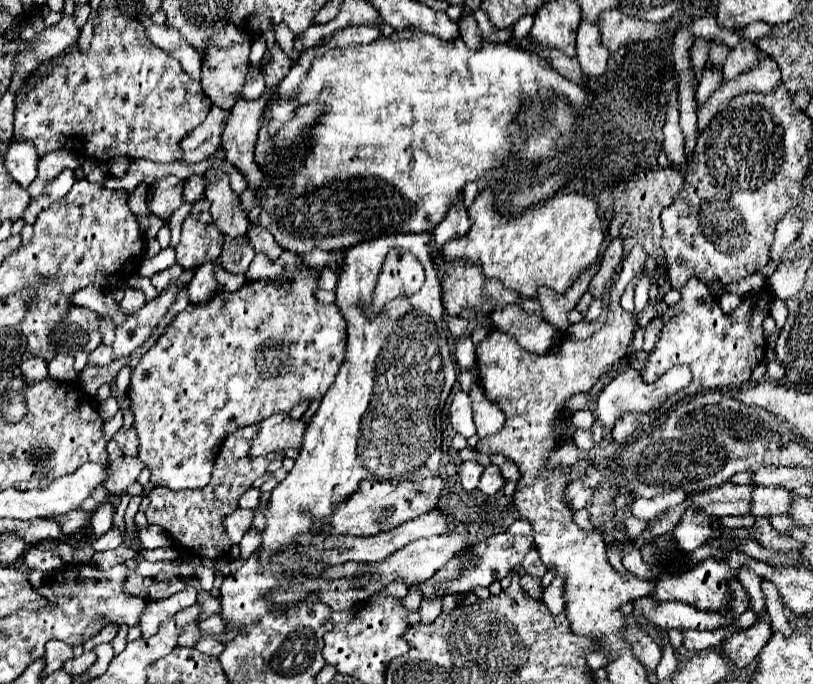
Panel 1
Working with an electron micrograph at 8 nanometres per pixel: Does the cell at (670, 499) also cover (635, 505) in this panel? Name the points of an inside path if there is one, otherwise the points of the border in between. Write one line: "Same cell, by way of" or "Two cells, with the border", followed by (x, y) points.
Same cell, by way of (644, 508)

